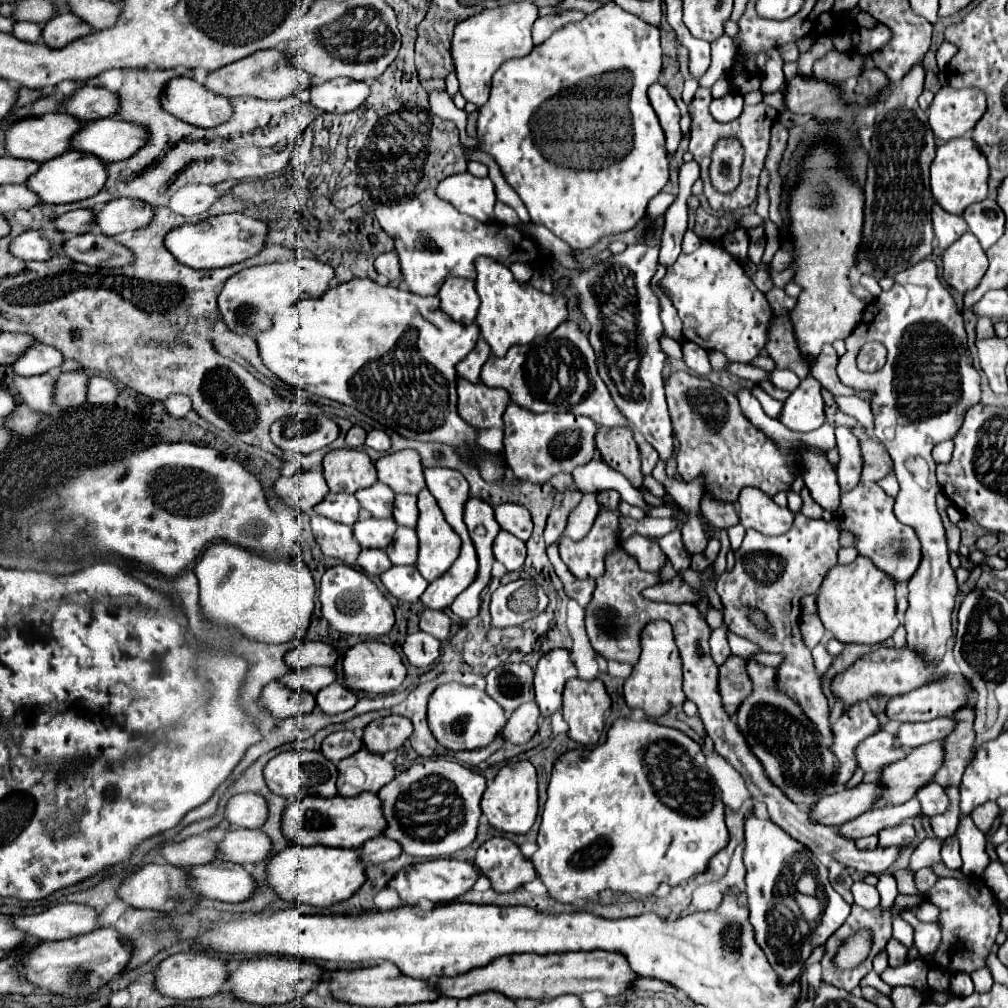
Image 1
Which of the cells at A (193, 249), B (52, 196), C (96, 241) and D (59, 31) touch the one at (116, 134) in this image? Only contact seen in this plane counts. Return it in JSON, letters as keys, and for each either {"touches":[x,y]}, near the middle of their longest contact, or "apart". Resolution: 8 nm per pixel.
{"A":"apart","B":{"touches":[91,153]},"C":"apart","D":"apart"}

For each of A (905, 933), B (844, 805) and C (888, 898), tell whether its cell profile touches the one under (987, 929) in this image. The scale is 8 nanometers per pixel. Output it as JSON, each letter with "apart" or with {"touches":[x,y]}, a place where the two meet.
{"A":"apart","B":"apart","C":"apart"}

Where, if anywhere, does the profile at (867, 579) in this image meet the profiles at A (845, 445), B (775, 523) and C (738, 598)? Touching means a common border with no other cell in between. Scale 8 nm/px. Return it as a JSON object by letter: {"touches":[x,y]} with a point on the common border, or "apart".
{"A":"apart","B":"apart","C":{"touches":[824,577]}}

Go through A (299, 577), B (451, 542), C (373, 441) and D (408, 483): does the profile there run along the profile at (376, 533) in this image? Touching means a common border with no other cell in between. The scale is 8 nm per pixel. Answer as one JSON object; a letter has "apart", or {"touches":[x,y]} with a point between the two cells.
{"A":"apart","B":"apart","C":"apart","D":"apart"}

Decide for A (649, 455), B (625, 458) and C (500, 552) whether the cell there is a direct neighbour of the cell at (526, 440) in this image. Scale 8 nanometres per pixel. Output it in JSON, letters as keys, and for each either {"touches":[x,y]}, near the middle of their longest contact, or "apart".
{"A":"apart","B":{"touches":[595,442]},"C":"apart"}

